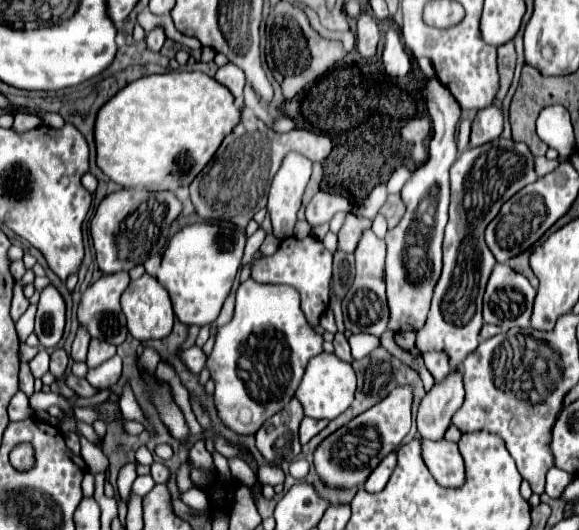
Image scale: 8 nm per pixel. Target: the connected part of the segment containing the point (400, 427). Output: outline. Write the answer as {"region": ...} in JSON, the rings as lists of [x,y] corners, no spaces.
{"region":[[[412,385],[396,387],[378,405],[360,413],[360,417],[354,417],[350,423],[342,425],[332,435],[328,435],[314,451],[314,469],[320,481],[330,489],[352,489],[364,485],[364,481],[380,465],[380,461],[388,453],[396,451],[396,447],[408,435],[412,425],[412,401]]]}

